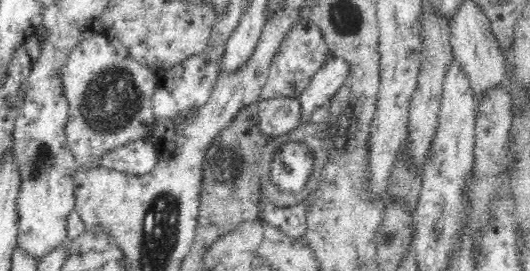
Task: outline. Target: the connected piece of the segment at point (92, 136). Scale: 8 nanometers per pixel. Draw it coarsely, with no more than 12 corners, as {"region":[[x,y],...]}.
{"region":[[95,33],[59,78],[77,169],[143,139],[159,74]]}

